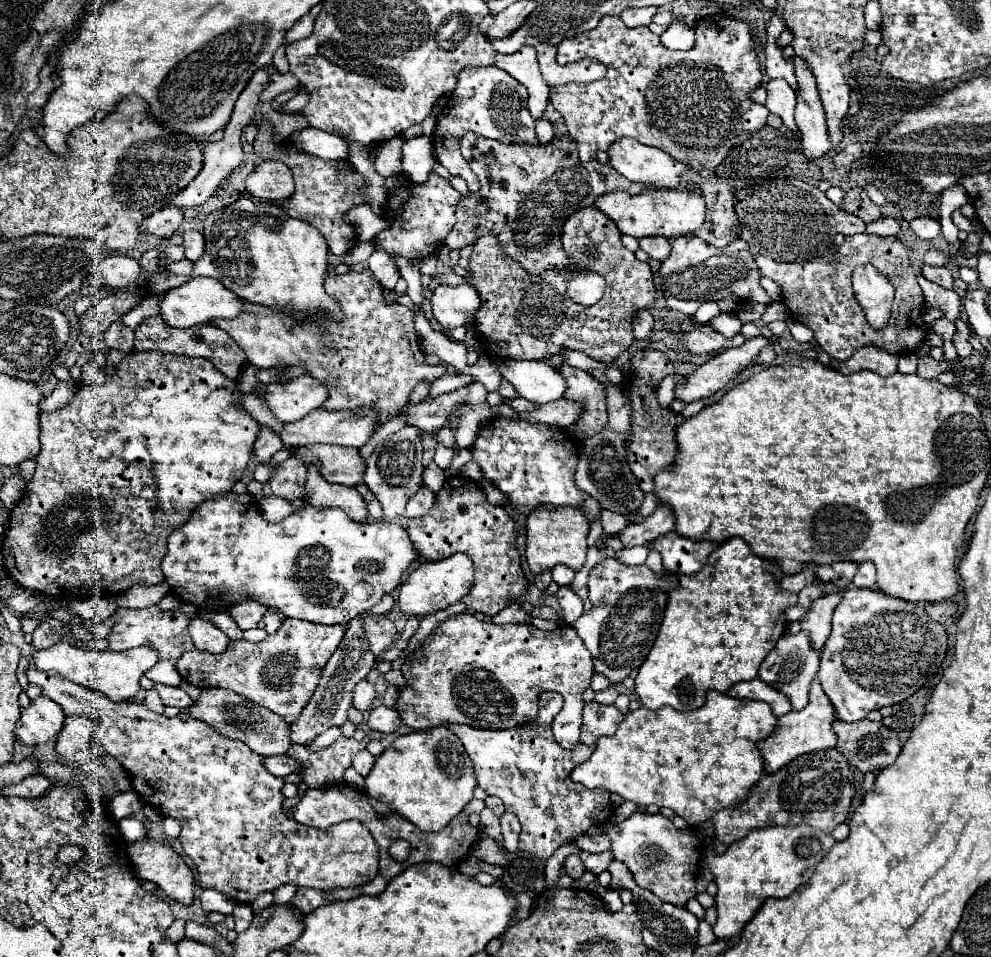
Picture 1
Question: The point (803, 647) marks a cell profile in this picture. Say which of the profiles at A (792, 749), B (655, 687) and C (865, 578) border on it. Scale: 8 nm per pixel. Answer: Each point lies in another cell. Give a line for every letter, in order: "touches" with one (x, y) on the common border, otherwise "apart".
A: touches (808, 697)
B: touches (769, 652)
C: apart

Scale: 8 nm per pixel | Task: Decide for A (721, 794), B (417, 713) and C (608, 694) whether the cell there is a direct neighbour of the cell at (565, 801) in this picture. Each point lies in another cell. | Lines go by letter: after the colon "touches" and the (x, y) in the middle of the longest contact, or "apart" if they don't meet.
A: touches (589, 757)
B: touches (534, 721)
C: touches (603, 704)

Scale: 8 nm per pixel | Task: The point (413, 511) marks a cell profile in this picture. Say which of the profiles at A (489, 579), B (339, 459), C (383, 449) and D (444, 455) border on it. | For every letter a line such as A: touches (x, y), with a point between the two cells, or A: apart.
A: touches (429, 511)
B: apart
C: touches (409, 500)
D: apart

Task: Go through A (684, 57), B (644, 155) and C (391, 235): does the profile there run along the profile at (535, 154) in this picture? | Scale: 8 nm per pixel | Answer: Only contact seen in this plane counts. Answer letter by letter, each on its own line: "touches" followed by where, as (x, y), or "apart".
A: touches (586, 162)
B: touches (622, 174)
C: touches (455, 223)

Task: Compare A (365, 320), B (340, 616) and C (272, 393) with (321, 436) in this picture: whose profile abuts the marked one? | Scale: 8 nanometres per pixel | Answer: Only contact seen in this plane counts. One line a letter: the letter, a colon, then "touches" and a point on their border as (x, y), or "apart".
A: touches (356, 408)
B: apart
C: touches (304, 416)

